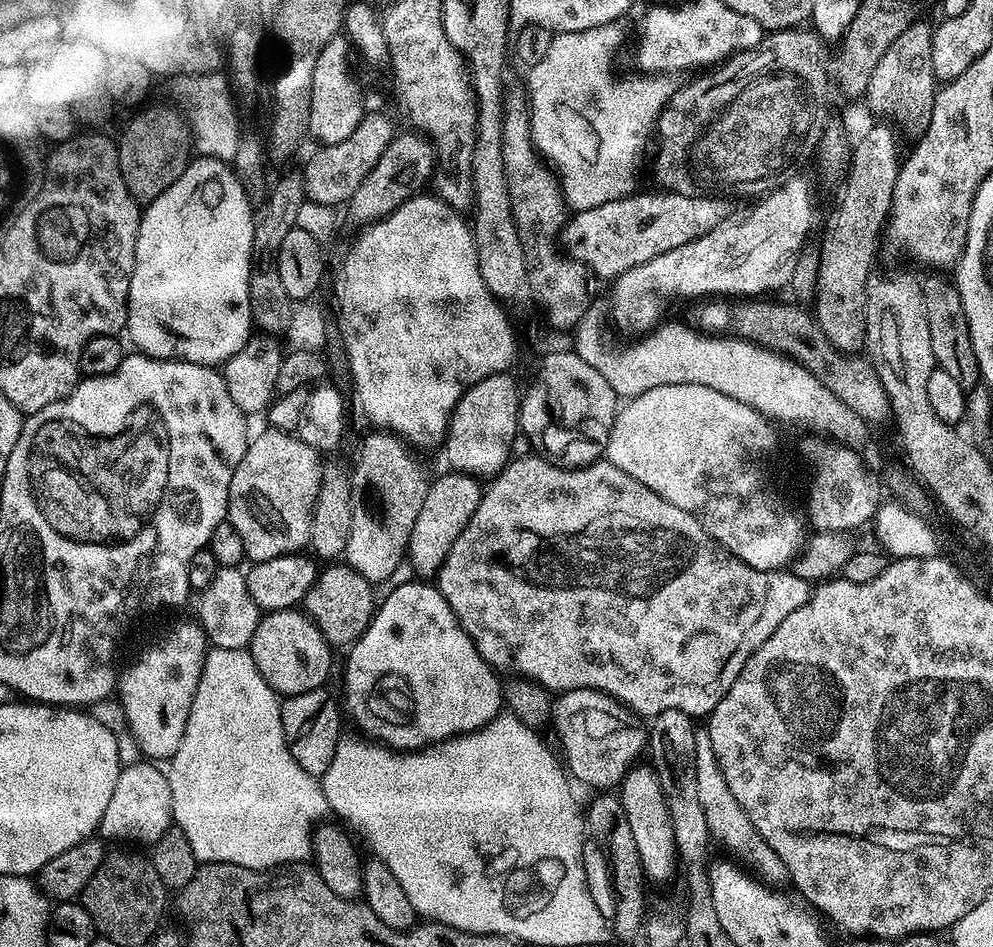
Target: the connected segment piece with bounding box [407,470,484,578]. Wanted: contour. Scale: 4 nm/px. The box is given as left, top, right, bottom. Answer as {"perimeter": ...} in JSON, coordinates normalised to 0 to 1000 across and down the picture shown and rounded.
{"perimeter":[[[447,496],[443,504],[436,506],[431,513],[429,530],[425,530],[425,540],[421,543],[421,551],[411,573],[410,590],[417,597],[417,604],[423,610],[435,610],[442,605],[449,593],[449,585],[461,572],[461,564],[469,560],[473,547],[477,547],[477,539],[481,539],[481,530],[487,525],[484,508],[468,498]]]}

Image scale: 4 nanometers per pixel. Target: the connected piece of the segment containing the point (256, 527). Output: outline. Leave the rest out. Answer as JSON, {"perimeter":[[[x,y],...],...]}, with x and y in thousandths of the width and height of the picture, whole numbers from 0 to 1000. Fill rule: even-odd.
{"perimeter":[[[273,450],[267,451],[267,453],[267,456],[262,456],[259,460],[257,457],[257,459],[251,464],[248,479],[244,484],[244,488],[240,488],[240,492],[236,496],[236,505],[232,505],[232,522],[230,523],[230,544],[228,548],[236,555],[236,560],[240,560],[241,566],[244,567],[247,588],[249,588],[254,596],[268,593],[272,589],[280,589],[281,587],[292,587],[310,579],[314,540],[318,533],[320,517],[322,516],[322,506],[324,505],[324,485],[322,486],[324,482],[321,476],[309,470],[308,467],[302,464],[301,459],[293,456],[282,456],[279,452]]]}

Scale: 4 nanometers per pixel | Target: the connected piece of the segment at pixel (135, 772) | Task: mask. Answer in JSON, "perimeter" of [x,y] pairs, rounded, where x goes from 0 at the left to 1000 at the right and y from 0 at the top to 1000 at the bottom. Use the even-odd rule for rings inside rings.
{"perimeter":[[[151,805],[132,806],[122,812],[119,827],[112,839],[111,848],[103,862],[100,882],[109,889],[135,889],[151,893],[166,880],[173,870],[173,839],[168,818]]]}

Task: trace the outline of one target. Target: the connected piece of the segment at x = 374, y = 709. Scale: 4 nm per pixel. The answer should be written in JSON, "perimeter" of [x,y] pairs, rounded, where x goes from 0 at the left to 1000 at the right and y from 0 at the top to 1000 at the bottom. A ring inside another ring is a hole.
{"perimeter":[[[435,615],[406,617],[386,630],[375,649],[373,661],[365,674],[349,685],[348,692],[345,747],[372,777],[372,782],[391,792],[415,796],[480,773],[505,755],[510,743],[506,722],[504,727],[505,715],[481,691],[475,675],[463,664],[463,658],[442,620]]]}

